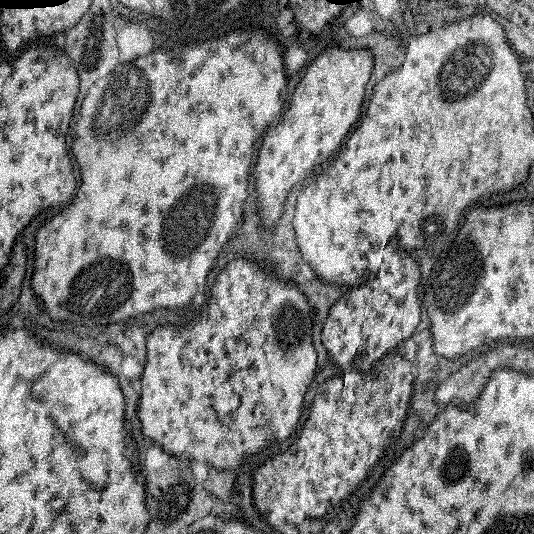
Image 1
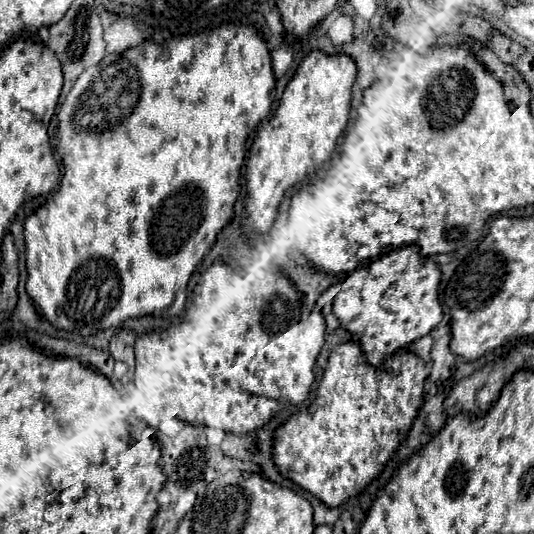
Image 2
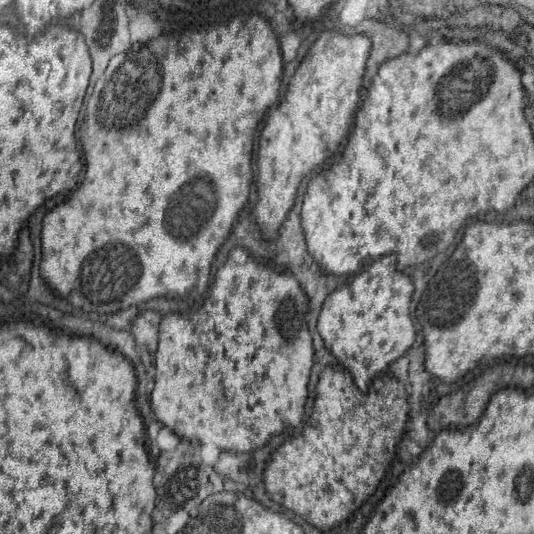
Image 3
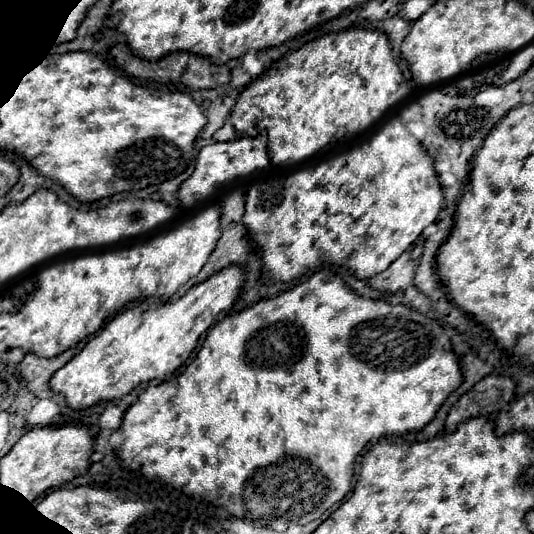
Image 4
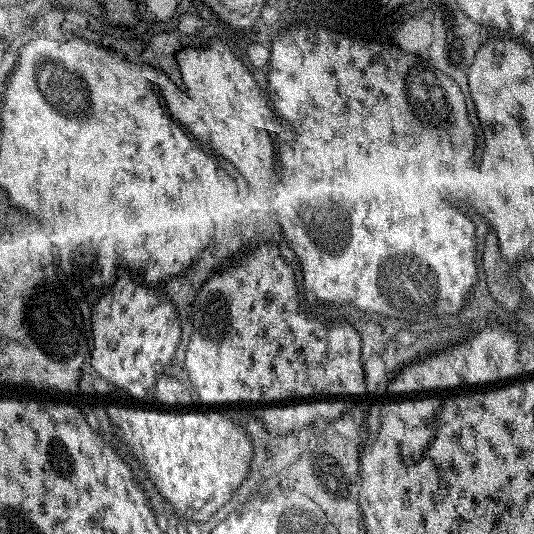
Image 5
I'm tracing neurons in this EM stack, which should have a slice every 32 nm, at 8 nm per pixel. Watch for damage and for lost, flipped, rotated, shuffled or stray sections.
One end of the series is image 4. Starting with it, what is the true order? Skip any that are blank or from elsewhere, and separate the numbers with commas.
4, 3, 2, 1, 5

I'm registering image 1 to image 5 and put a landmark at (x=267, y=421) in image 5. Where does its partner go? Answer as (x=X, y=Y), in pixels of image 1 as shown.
(x=235, y=455)

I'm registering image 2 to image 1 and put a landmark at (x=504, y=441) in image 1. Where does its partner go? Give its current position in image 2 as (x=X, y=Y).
(x=506, y=457)

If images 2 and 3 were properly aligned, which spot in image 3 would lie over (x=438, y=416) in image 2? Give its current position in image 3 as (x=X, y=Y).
(x=426, y=430)

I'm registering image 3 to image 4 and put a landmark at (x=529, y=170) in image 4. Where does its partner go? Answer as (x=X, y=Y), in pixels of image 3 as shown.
(x=103, y=491)

